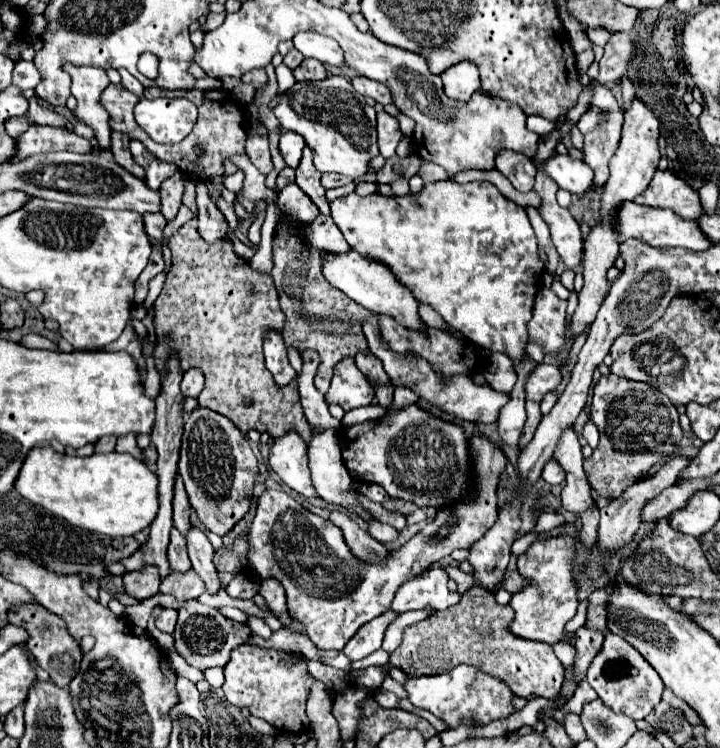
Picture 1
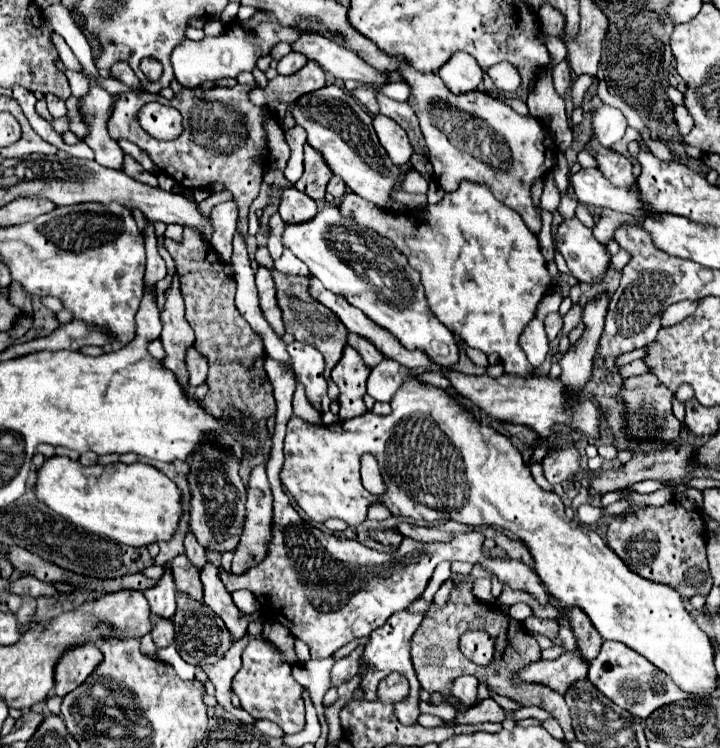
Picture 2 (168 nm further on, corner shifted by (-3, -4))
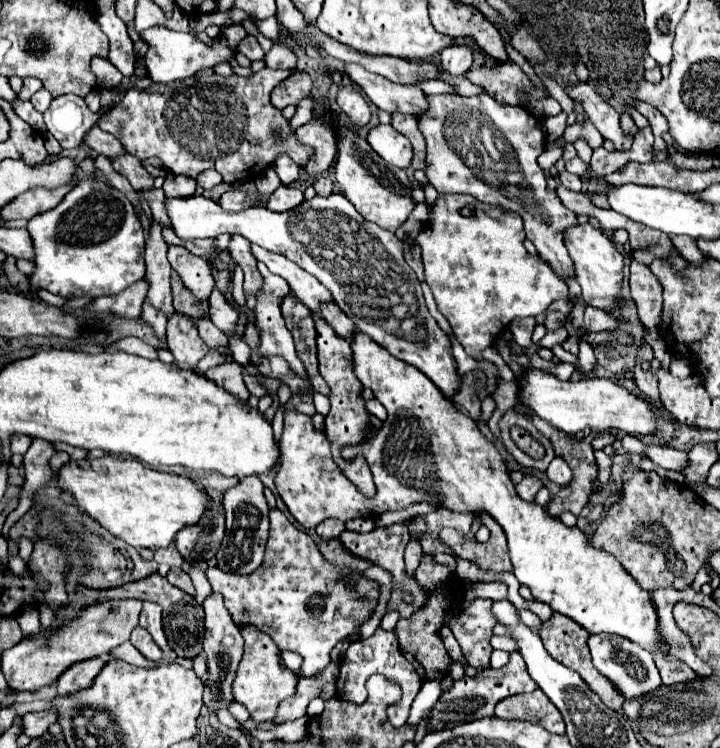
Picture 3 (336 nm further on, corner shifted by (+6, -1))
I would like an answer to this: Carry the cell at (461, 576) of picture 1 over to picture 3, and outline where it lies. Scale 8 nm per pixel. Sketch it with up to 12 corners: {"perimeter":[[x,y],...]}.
{"perimeter":[[553,613],[539,637],[547,653],[577,671],[611,709],[623,697],[593,667],[587,633]]}

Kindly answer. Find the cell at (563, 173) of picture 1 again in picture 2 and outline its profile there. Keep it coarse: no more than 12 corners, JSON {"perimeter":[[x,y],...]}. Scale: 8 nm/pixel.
{"perimeter":[[598,168],[570,176],[576,198],[642,220],[656,218],[632,188],[610,184]]}

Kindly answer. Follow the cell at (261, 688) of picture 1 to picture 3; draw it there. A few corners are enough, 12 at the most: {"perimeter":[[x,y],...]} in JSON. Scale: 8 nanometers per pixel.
{"perimeter":[[243,625],[233,697],[257,725],[295,693],[267,633]]}

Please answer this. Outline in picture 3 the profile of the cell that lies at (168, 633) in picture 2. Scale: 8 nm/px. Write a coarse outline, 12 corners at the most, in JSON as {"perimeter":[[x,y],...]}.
{"perimeter":[[135,627],[131,643],[147,657],[161,659],[163,651],[143,627]]}

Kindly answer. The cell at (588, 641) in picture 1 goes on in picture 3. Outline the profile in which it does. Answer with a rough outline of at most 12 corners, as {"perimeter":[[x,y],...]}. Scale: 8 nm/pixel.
{"perimeter":[[523,657],[459,679],[429,711],[429,731],[491,717],[535,691]]}

